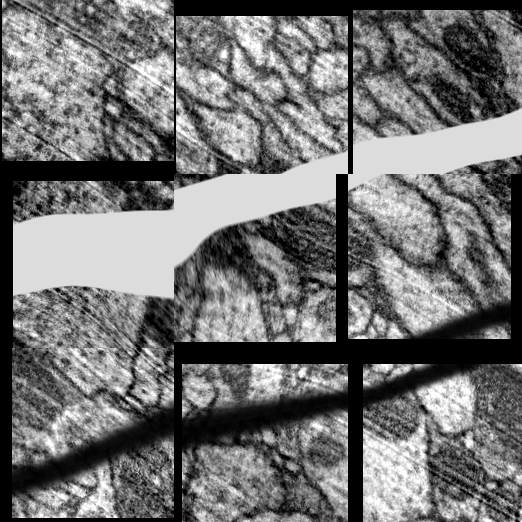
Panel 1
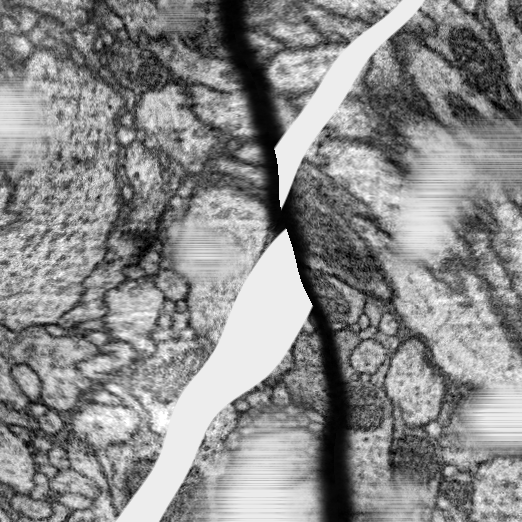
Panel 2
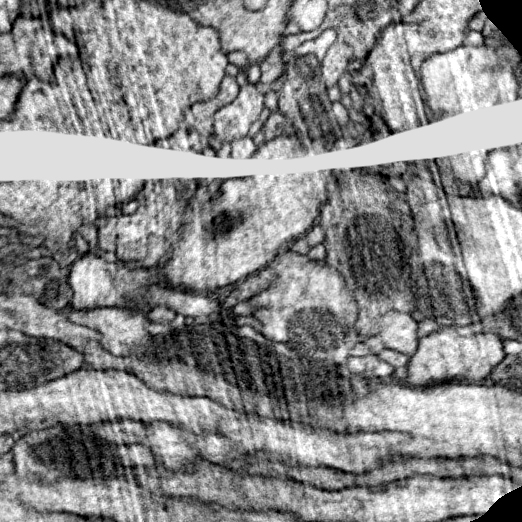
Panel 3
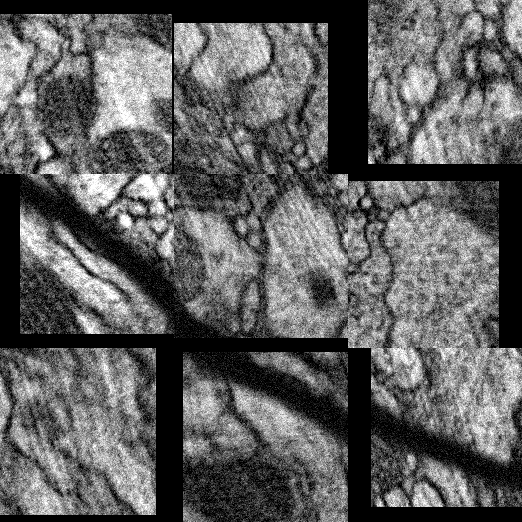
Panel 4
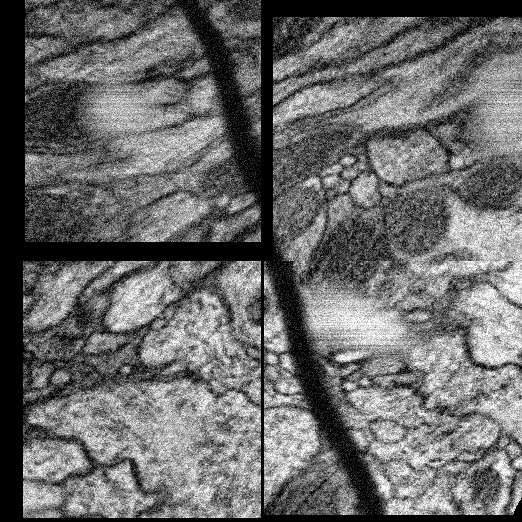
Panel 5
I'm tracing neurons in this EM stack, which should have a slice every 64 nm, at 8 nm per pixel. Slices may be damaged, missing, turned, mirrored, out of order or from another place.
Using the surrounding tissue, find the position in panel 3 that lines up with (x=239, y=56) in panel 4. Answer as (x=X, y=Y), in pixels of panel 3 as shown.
(x=447, y=93)

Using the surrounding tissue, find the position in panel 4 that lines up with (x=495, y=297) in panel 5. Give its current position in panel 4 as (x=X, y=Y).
(x=202, y=66)

